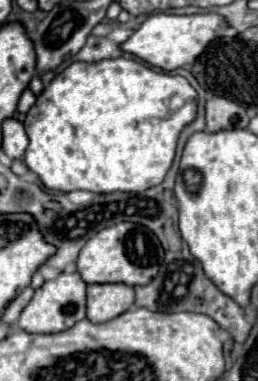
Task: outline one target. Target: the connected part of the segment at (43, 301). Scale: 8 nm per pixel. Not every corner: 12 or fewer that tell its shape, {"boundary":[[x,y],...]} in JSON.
{"boundary":[[60,273],[34,291],[18,327],[58,333],[86,317],[86,283]]}

